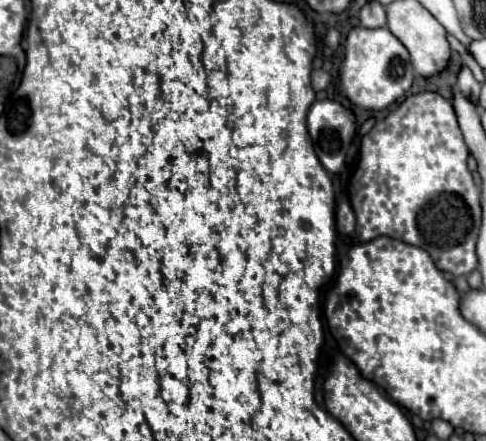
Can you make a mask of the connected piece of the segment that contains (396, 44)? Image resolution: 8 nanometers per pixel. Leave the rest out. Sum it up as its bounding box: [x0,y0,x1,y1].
[340,28,414,110]

